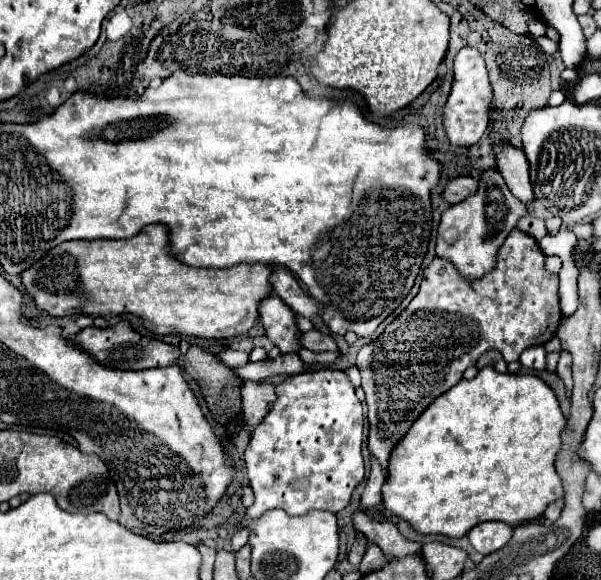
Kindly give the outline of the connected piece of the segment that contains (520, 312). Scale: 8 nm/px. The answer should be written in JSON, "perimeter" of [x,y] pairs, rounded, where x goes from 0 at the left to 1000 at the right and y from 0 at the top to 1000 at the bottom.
{"perimeter":[[[855,393],[832,424],[832,434],[825,438],[825,466],[812,469],[805,483],[772,483],[772,476],[759,469],[759,459],[749,448],[725,441],[705,462],[705,479],[689,517],[642,562],[629,586],[599,600],[592,631],[602,645],[602,669],[609,676],[612,697],[612,776],[632,793],[639,814],[652,772],[679,745],[699,710],[705,710],[722,686],[765,659],[772,638],[792,628],[792,621],[812,600],[832,603],[842,624],[855,624],[879,597],[908,593],[925,576],[935,552],[928,517],[928,476],[908,466],[905,448],[908,441],[899,431],[895,417],[862,393]]]}

